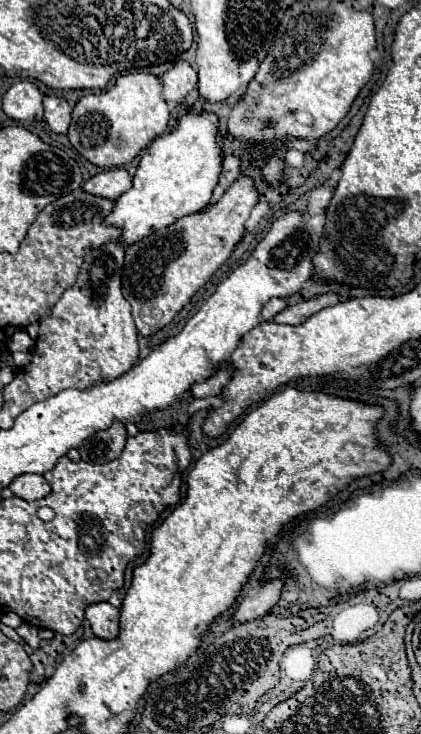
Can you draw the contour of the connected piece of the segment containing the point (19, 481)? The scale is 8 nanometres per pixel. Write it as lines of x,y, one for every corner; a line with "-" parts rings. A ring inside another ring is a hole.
20,475
10,483
10,489
24,501
36,501
50,493
50,485
42,475

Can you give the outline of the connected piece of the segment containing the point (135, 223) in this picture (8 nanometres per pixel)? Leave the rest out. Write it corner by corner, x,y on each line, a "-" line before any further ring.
184,113
170,133
156,137
148,145
132,175
130,191
114,201
114,209
102,223
122,231
120,245
134,245
152,231
170,227
178,219
204,209
218,183
220,167
218,117
212,113

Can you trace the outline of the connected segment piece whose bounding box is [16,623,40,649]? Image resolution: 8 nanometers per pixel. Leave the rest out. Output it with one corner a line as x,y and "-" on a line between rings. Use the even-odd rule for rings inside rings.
24,623
24,625
20,625
16,631
18,631
18,635
20,635
20,637
22,637
22,639
32,647
32,649
38,649
38,647
40,647
38,629
34,629
32,625
26,625
26,623

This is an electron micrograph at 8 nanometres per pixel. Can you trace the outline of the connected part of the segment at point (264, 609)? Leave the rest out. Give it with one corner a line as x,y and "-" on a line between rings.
270,579
258,587
250,589
248,595
238,605
238,611
232,617
240,623
246,623
246,621
252,621
256,617
266,615
276,605
276,601
280,599
282,587
284,587
282,579

